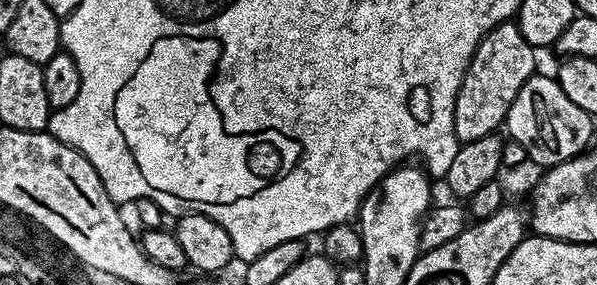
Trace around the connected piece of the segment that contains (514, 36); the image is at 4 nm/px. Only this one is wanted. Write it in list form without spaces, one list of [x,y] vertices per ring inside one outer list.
[[[515,22],[495,26],[483,37],[455,98],[455,134],[461,144],[492,136],[504,125],[507,110],[511,110],[511,102],[515,102],[515,94],[519,94],[519,90],[523,90],[523,82],[538,71],[537,56]]]

